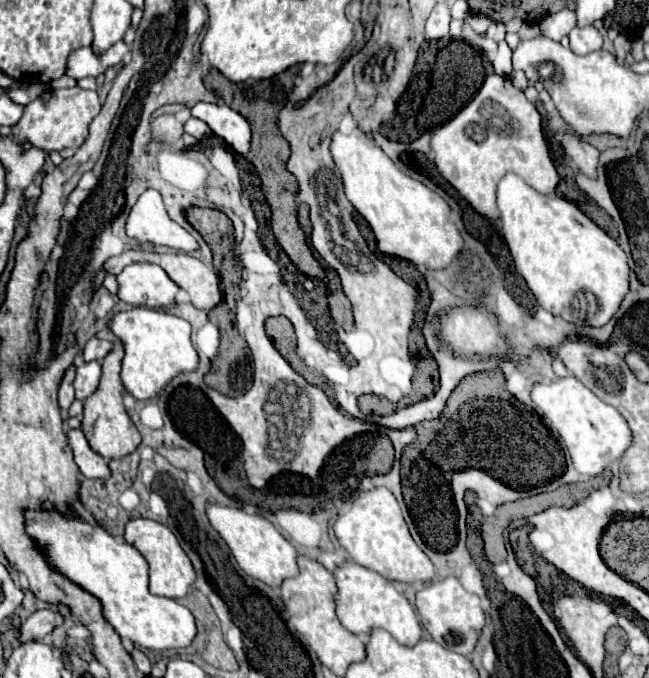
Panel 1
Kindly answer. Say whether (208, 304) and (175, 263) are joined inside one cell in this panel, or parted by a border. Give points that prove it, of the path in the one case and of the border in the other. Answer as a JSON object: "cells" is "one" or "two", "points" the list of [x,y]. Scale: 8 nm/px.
{"cells":"one","points":[[192,283]]}

